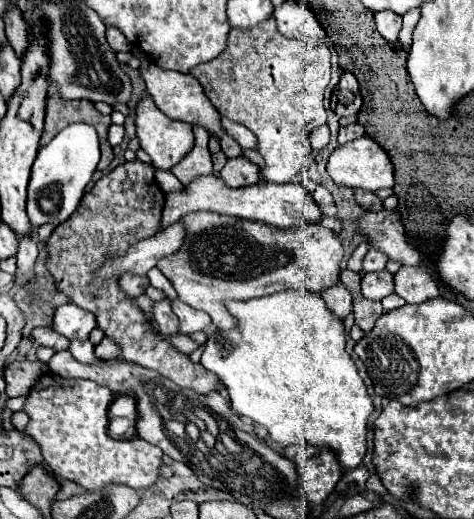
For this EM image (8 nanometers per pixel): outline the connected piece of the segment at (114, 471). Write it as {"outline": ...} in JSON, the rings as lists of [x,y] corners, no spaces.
{"outline":[[[47,373],[35,383],[23,407],[31,417],[25,433],[39,443],[43,459],[55,475],[75,481],[87,491],[103,489],[109,483],[121,483],[131,489],[155,483],[163,451],[139,437],[131,441],[109,437],[107,411],[113,399],[115,395],[103,385],[93,381],[65,381],[55,373]]]}

